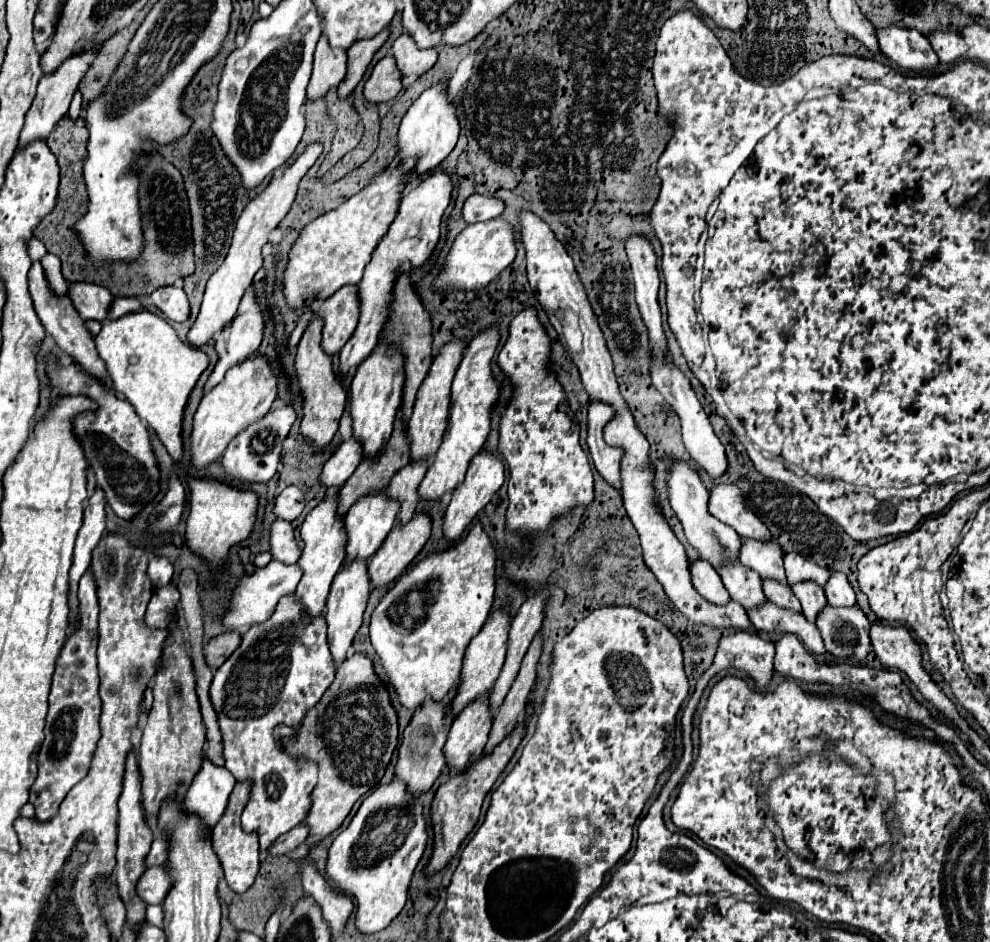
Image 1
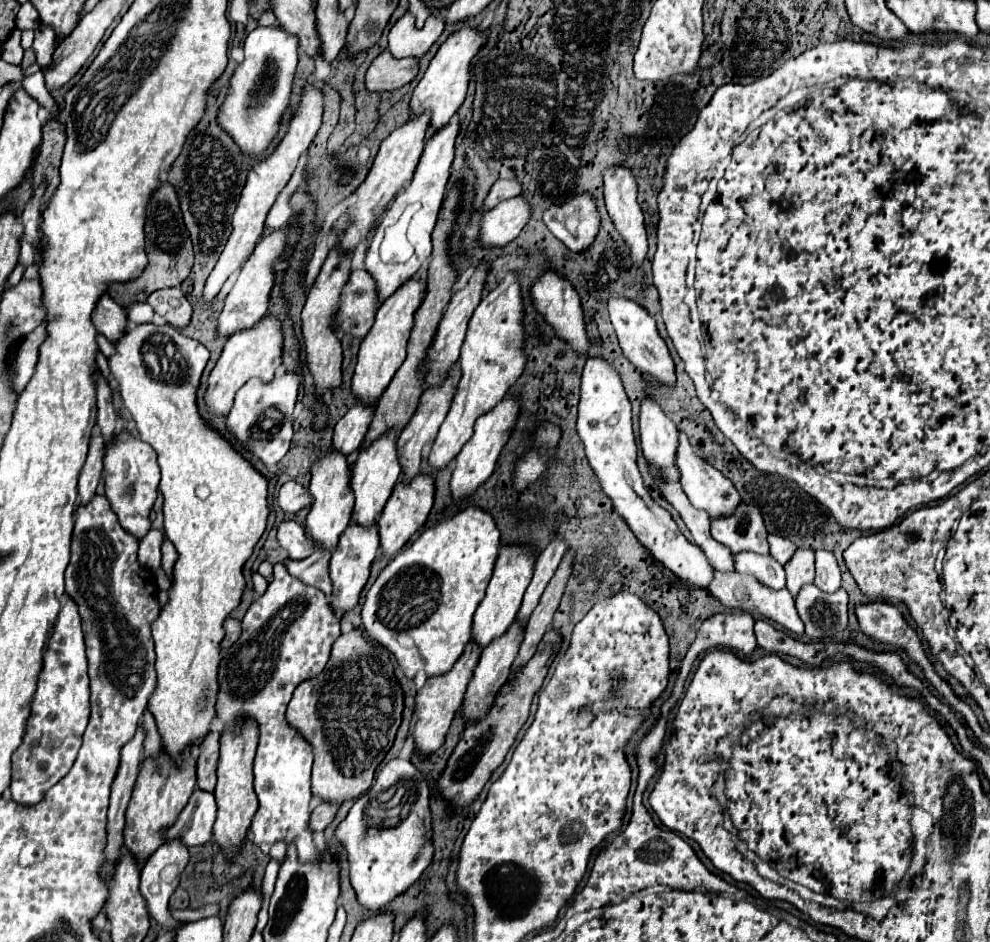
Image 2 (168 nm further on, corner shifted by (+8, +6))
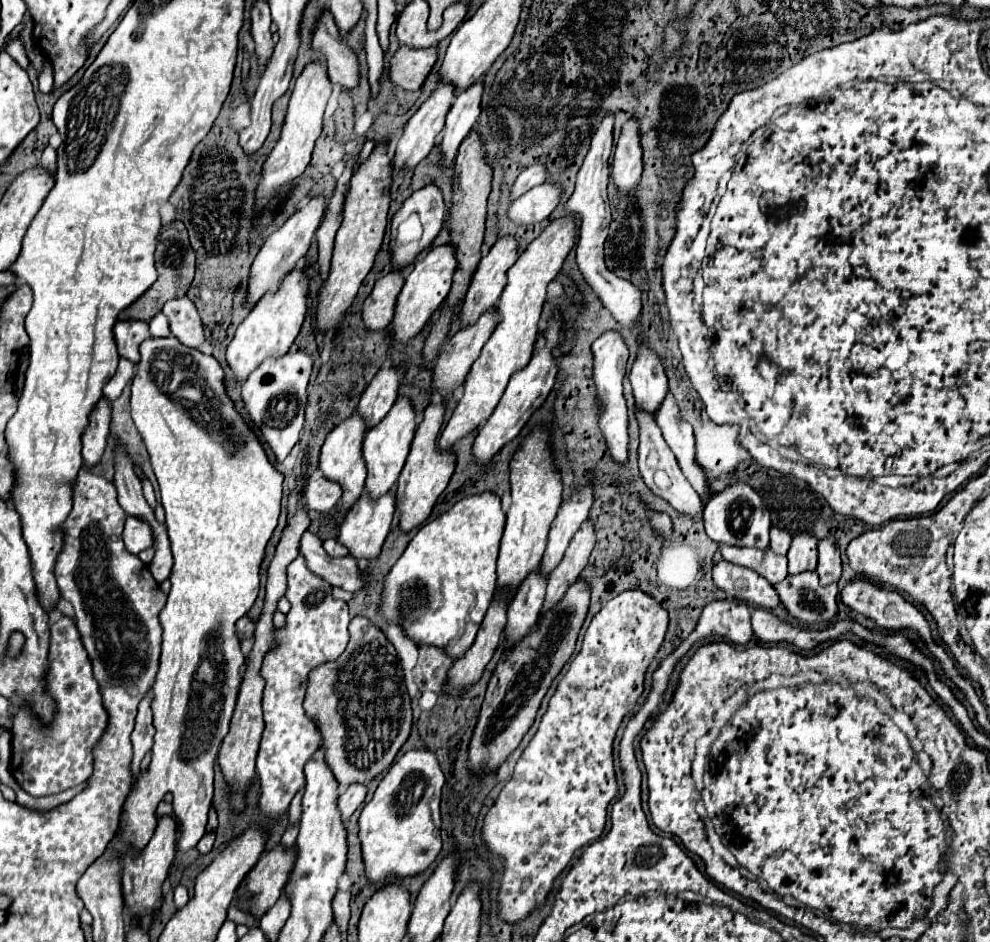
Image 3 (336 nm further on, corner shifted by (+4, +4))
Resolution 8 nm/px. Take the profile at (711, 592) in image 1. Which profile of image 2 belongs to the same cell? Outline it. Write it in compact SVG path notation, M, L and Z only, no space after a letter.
M589 357L583 369L577 431L585 445L587 461L595 471L603 493L613 501L615 511L625 519L635 537L679 579L707 589L713 577L713 569L707 563L705 553L683 537L673 517L663 507L659 507L645 489L637 467L637 445L631 429L631 403L625 395L617 371L597 357Z

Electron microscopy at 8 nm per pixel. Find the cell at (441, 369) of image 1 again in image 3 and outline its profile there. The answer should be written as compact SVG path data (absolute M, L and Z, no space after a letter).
M513 235L499 237L491 251L481 257L471 279L465 303L461 309L461 327L473 323L483 311L499 303L499 295L507 285L507 271L519 257L517 239Z

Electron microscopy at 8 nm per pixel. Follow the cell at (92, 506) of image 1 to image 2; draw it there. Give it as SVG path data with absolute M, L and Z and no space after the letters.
M93 437L89 443L87 461L79 475L79 505L87 505L95 497L95 489L103 471L103 445L103 437Z

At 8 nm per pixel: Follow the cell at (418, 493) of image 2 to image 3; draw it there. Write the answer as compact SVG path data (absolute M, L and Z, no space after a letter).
M429 403L427 405L423 419L415 431L415 439L411 443L407 463L399 475L397 511L399 511L399 527L403 531L409 531L409 529L421 525L429 517L437 497L443 493L443 489L447 487L447 483L455 471L455 455L449 451L441 451L437 447L437 437L439 437L441 425L443 425L443 417L445 417L445 405L443 403Z

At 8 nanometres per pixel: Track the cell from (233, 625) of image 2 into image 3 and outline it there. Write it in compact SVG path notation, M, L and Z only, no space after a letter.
M245 615L237 621L237 633L239 633L239 639L245 643L249 639L253 639L253 633L255 633L255 623Z

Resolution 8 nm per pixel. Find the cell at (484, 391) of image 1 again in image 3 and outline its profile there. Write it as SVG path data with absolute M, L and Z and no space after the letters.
M573 215L557 217L541 231L541 235L535 241L529 243L529 247L519 255L515 265L509 269L509 273L507 273L509 281L499 299L499 305L497 305L503 321L495 327L489 341L483 345L479 359L473 363L473 367L469 371L463 397L459 399L459 405L453 411L453 417L447 423L447 427L443 429L441 439L439 439L439 447L443 451L451 449L463 435L477 429L481 421L489 419L489 415L497 407L497 403L509 383L509 377L515 371L523 369L523 365L529 363L531 347L537 339L537 323L541 317L541 307L545 303L547 285L561 271L565 257L569 255L569 251L575 245L575 237L577 237L575 217Z

